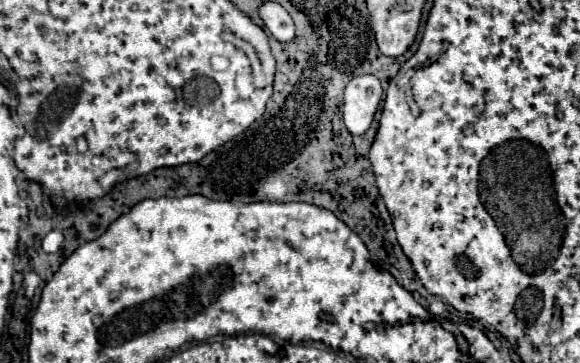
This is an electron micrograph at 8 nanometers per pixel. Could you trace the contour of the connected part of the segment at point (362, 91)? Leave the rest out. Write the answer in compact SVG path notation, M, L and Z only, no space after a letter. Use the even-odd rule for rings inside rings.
M350 80L344 92L342 116L352 136L362 136L370 128L382 94L368 94L368 82Z

